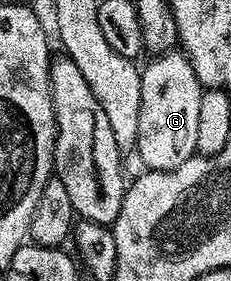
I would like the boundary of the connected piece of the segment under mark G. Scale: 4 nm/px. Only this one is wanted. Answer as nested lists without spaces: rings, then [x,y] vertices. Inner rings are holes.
[[[170,50],[167,52],[162,52],[160,54],[154,55],[152,57],[153,60],[149,65],[144,65],[141,68],[141,101],[139,102],[139,130],[137,131],[137,143],[135,145],[135,153],[137,152],[137,156],[142,160],[143,163],[146,164],[147,167],[150,168],[150,173],[160,174],[163,172],[175,172],[186,167],[185,164],[189,159],[194,159],[195,153],[197,151],[197,147],[195,146],[195,137],[197,137],[197,133],[199,131],[199,98],[202,94],[202,86],[199,82],[199,78],[195,74],[195,70],[191,66],[191,62],[188,58],[186,58],[184,52],[180,50]]]

